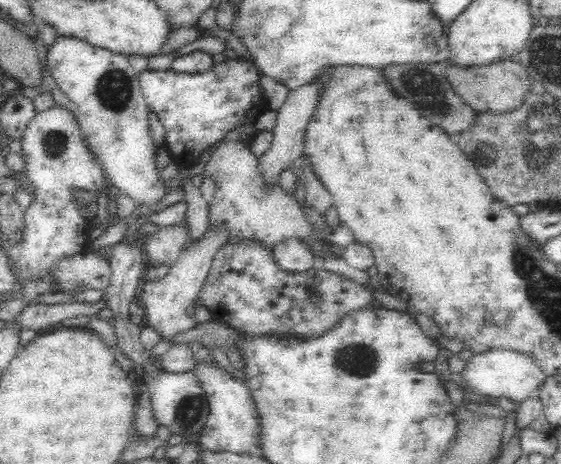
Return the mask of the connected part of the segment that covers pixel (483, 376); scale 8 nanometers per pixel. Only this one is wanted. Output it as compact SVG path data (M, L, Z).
M492 349L481 354L472 354L466 365L458 371L460 379L468 385L469 391L476 394L492 395L492 397L508 398L510 401L532 397L537 394L538 387L542 385L544 372L533 365L527 355L506 349Z

